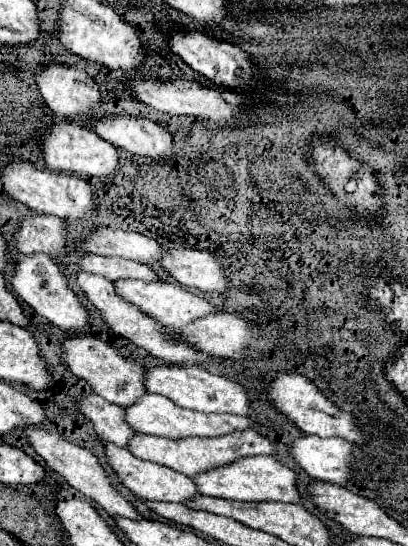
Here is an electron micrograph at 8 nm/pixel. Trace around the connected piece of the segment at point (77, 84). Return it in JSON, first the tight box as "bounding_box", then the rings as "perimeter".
{"bounding_box":[35,63,101,119],"perimeter":[[[53,63],[35,73],[35,83],[47,107],[65,119],[89,115],[101,101],[97,83],[81,69]]]}

